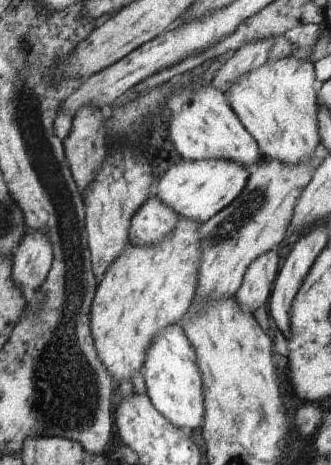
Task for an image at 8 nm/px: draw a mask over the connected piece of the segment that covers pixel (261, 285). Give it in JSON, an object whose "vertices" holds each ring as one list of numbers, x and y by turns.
{"vertices":[[269,250,255,258,243,274,236,300,243,311,254,313,256,308,267,304,279,267,282,264,278,252]]}

